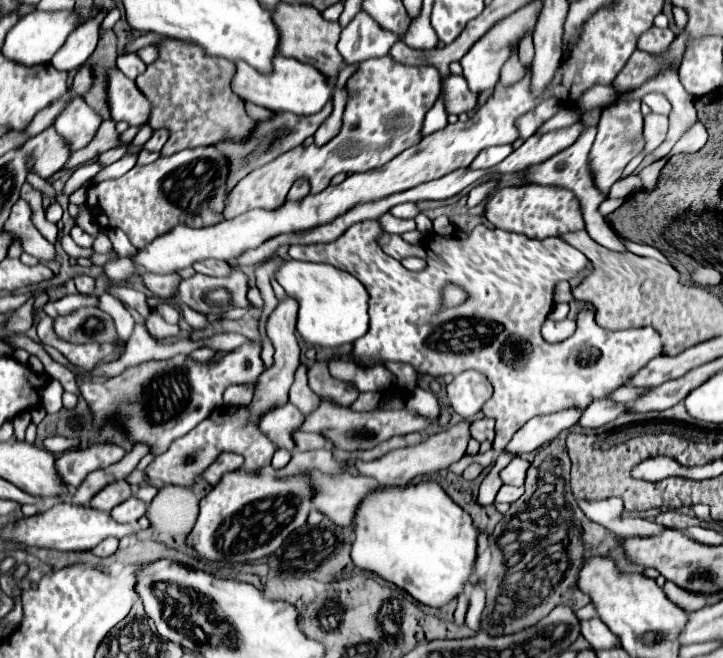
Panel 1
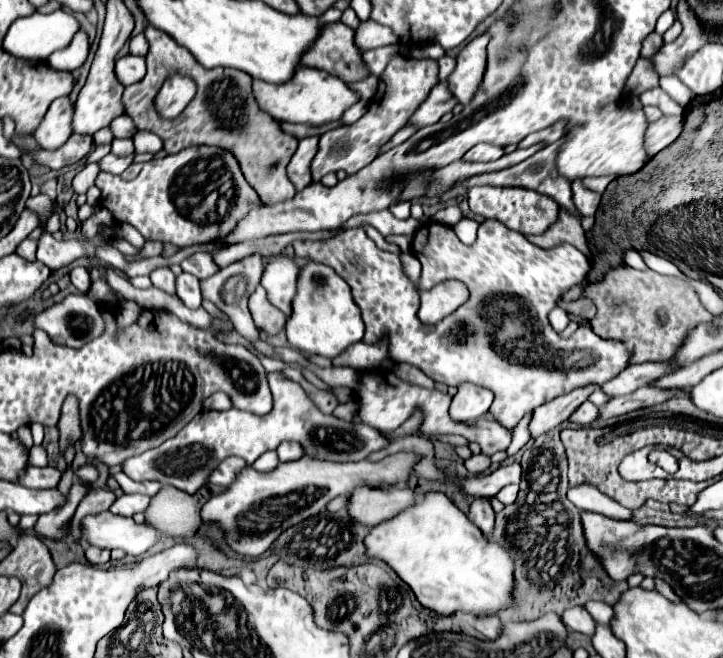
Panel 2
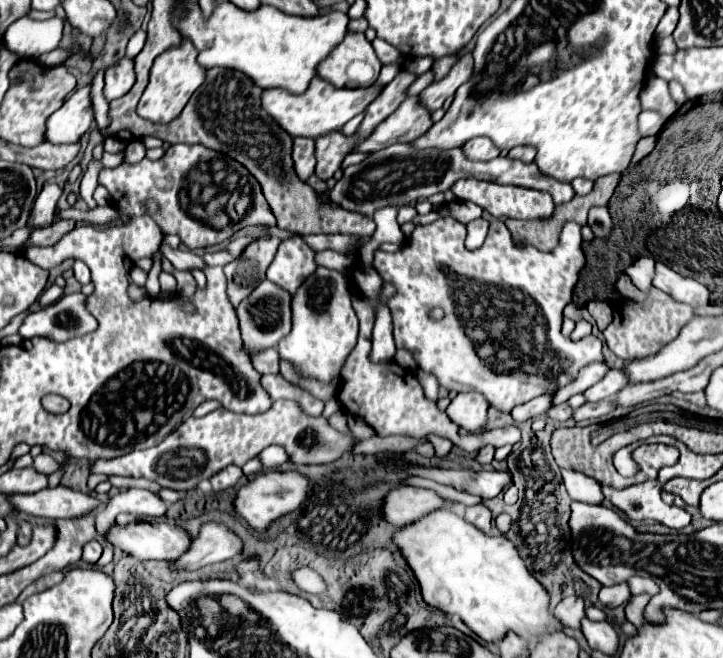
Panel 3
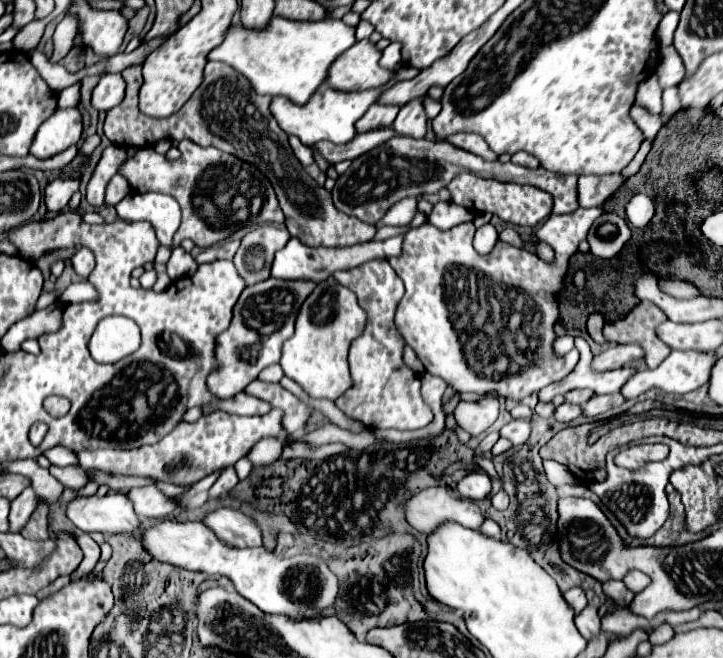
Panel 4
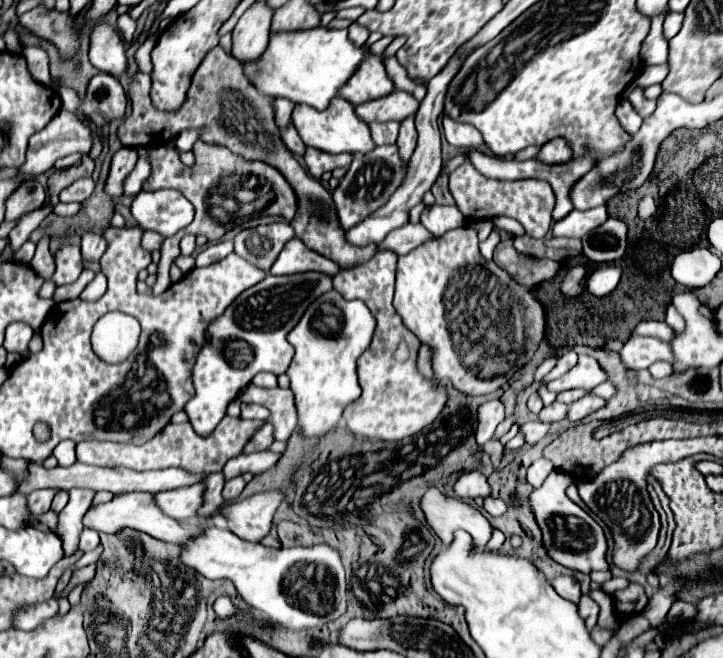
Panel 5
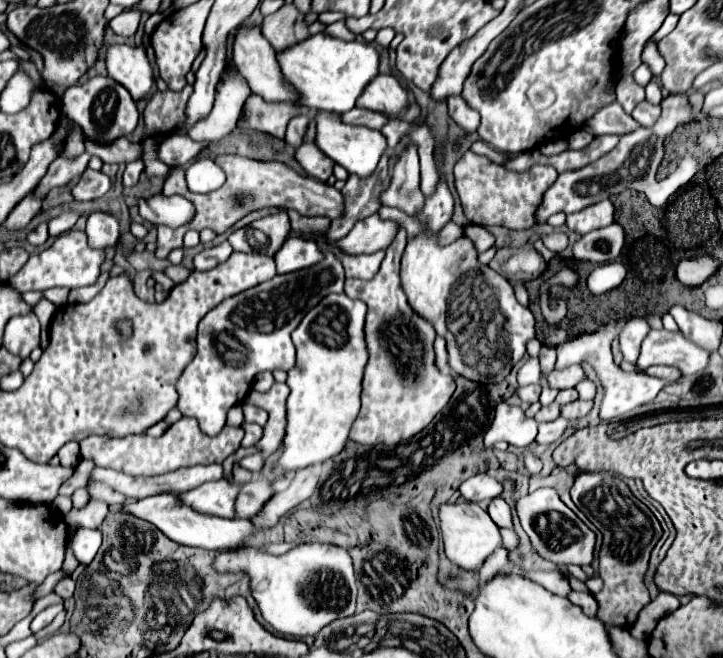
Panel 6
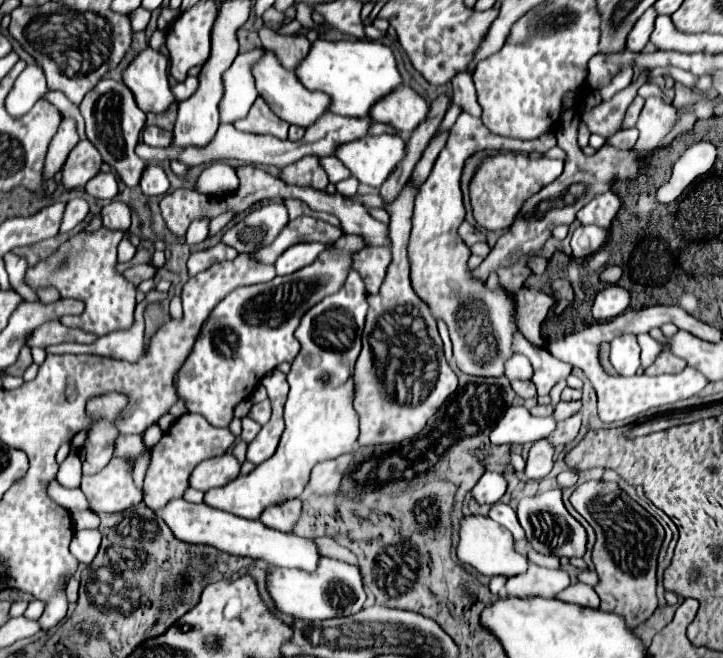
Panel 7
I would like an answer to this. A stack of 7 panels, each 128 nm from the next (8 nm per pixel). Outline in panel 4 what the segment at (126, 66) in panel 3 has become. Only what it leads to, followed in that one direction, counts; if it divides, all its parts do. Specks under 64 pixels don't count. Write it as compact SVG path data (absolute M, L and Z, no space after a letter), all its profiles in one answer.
M104 74L98 82L98 86L94 88L92 106L102 112L118 106L124 98L124 88L126 88L126 82L124 82L122 74Z

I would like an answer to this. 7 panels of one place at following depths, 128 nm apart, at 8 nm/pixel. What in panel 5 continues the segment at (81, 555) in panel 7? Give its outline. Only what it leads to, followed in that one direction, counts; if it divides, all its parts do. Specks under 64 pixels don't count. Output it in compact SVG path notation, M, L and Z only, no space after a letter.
M84 528L82 534L80 534L80 550L82 550L82 552L88 552L88 550L96 548L98 544L100 544L98 532L92 532L90 528Z

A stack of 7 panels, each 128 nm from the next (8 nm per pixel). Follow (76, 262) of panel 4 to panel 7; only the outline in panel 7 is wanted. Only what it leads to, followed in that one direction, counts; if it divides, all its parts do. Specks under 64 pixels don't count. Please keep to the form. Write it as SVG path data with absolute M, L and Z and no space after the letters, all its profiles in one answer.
M110 202L108 206L104 206L100 210L100 218L102 218L102 226L108 230L122 230L126 232L130 228L130 208L124 202Z

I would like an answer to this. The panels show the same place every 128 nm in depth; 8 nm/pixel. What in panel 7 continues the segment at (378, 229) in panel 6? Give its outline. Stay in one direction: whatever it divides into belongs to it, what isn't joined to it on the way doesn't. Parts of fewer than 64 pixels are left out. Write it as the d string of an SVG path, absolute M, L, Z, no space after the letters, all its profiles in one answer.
M344 234L334 246L320 252L314 264L266 284L242 286L230 292L208 316L184 370L178 374L178 396L188 412L202 414L216 428L228 428L234 406L248 400L260 378L282 362L292 362L300 350L294 330L302 314L322 298L338 292L346 282L352 256L366 248L362 236Z

